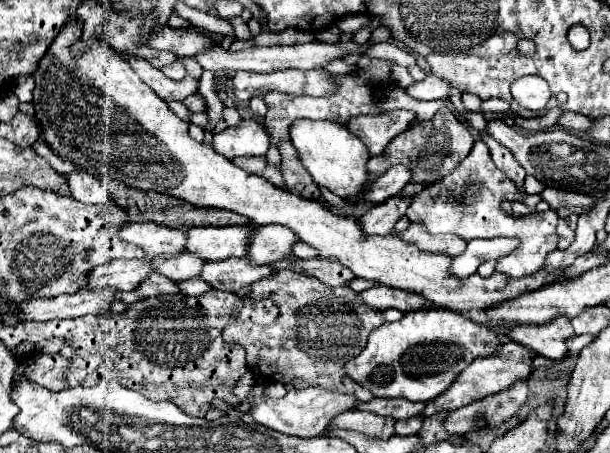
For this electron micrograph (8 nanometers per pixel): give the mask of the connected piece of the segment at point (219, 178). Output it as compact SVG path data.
M70 19L52 45L48 47L46 55L40 59L38 69L34 71L34 109L36 119L42 127L42 137L54 153L62 159L72 161L74 165L90 171L90 173L104 173L112 179L120 179L128 187L144 189L144 191L156 191L166 193L172 197L178 197L182 201L192 203L194 207L218 207L228 209L234 213L240 213L248 217L254 225L284 225L292 229L302 243L312 245L320 251L320 257L334 257L344 267L348 267L356 277L372 279L388 287L404 289L410 293L424 295L432 305L448 307L450 311L458 311L466 315L470 321L476 321L480 325L488 325L488 319L484 319L484 307L496 307L496 303L504 303L508 299L516 299L516 295L522 295L524 291L536 291L536 287L544 287L546 283L562 283L566 277L560 275L560 279L544 279L544 269L536 271L536 275L530 275L528 279L508 279L508 275L494 273L488 279L482 279L478 273L470 275L468 279L452 279L448 275L448 267L452 263L452 257L448 255L432 255L428 251L418 251L418 247L412 247L412 243L404 243L400 235L364 235L360 231L360 223L356 217L350 215L338 215L332 213L326 203L304 199L300 195L294 195L286 189L280 189L272 183L268 183L260 175L250 175L236 167L230 159L224 159L222 155L216 155L210 145L198 143L188 135L188 123L182 121L178 115L174 115L166 101L162 101L128 65L124 57L120 57L104 39L100 43L92 43L92 47L76 59L72 55L72 43L80 39L80 19Z

